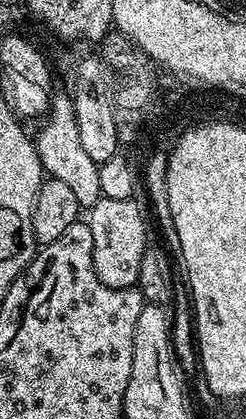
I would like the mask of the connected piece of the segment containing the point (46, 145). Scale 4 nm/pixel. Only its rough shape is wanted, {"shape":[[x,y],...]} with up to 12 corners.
{"shape":[[53,97],[34,134],[45,175],[82,208],[102,197],[100,167],[82,149],[74,104]]}

